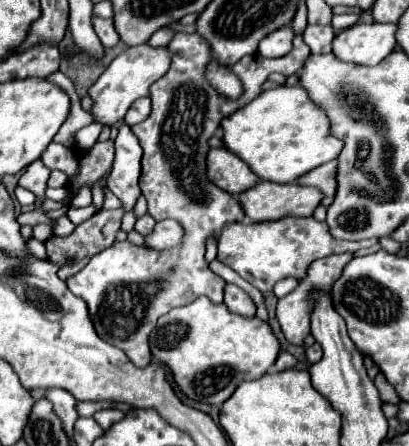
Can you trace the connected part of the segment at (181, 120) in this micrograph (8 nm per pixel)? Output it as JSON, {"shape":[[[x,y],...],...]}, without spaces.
{"shape":[[[175,34],[171,38],[167,46],[171,66],[167,74],[151,86],[153,112],[145,122],[131,126],[143,146],[139,186],[149,202],[149,214],[157,222],[165,218],[179,220],[185,230],[183,242],[163,252],[145,250],[129,240],[113,242],[107,250],[93,256],[81,272],[67,278],[69,290],[87,302],[97,334],[105,342],[121,348],[135,366],[147,366],[151,362],[147,338],[159,316],[167,314],[171,308],[185,306],[199,296],[207,296],[213,304],[223,302],[227,282],[209,270],[209,264],[203,258],[205,238],[209,234],[219,234],[229,222],[245,222],[247,216],[239,200],[215,186],[205,174],[209,138],[221,126],[223,118],[231,116],[233,110],[247,106],[247,102],[261,94],[261,86],[269,74],[281,72],[291,76],[303,68],[303,62],[311,54],[301,34],[297,34],[293,50],[281,58],[271,60],[261,58],[259,54],[241,58],[233,66],[233,72],[239,74],[245,92],[243,98],[231,102],[221,98],[203,76],[205,66],[211,60],[211,50],[207,48],[207,42],[199,34]]]}

